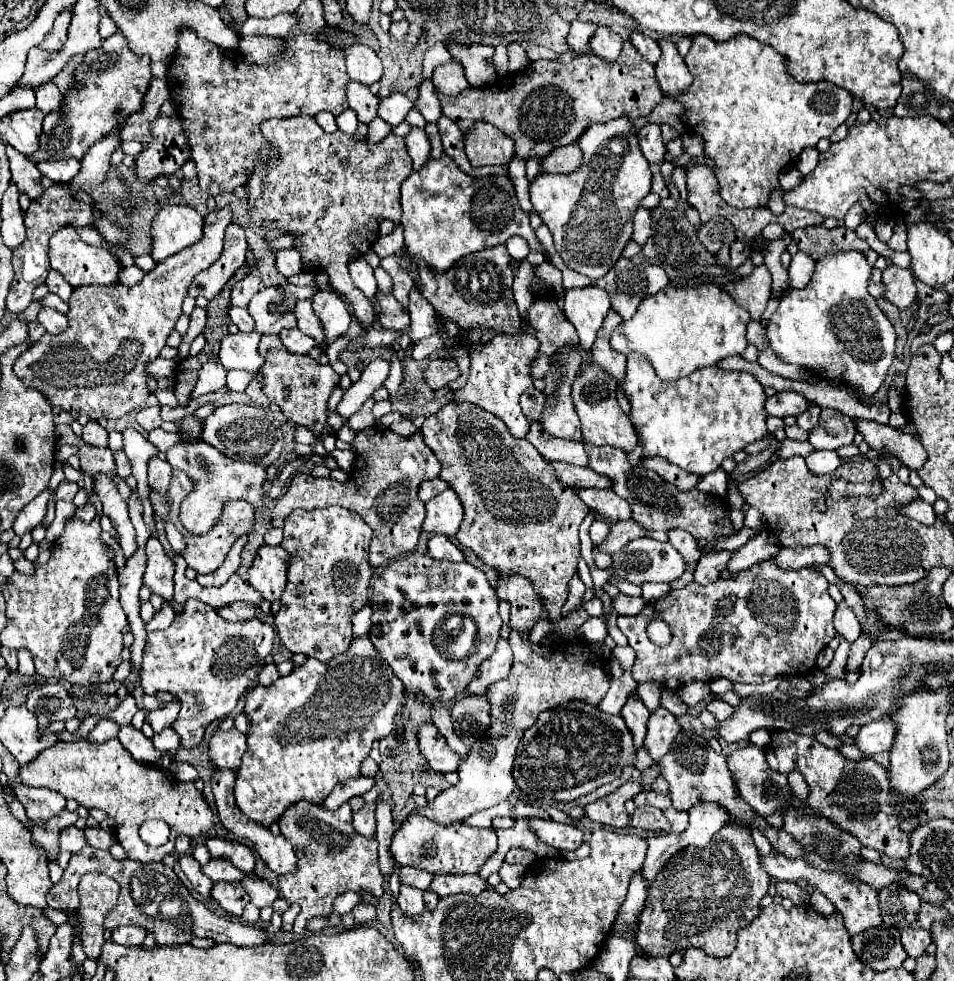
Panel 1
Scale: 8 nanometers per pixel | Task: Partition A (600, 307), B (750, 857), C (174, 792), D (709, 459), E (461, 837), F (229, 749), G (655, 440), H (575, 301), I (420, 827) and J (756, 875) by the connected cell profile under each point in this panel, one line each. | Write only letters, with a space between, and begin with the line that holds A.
A H
B J
C
D G
E I
F

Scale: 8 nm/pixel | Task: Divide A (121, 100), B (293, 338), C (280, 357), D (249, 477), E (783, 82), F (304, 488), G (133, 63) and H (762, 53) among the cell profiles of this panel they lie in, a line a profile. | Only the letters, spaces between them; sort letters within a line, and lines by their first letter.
A G
B
C
D
E H
F

